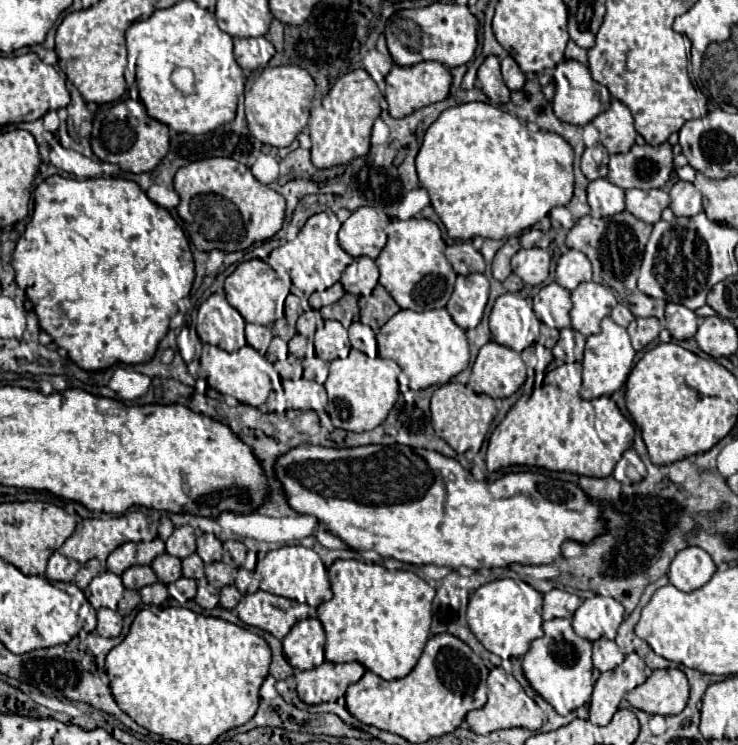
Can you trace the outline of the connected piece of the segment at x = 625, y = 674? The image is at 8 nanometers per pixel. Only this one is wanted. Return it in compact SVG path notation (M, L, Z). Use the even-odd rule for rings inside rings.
M628 654L618 668L602 672L594 684L590 700L590 722L596 726L606 726L616 714L624 694L644 684L646 678L646 664L638 654Z

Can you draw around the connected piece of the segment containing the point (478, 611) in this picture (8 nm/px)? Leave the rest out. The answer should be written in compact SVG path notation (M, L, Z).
M502 578L480 586L468 602L466 622L480 644L502 660L520 658L530 650L536 638L544 636L542 630L542 594L528 586L526 582L514 582L512 578Z

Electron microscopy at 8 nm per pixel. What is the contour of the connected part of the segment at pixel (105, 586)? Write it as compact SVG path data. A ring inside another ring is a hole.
M104 572L100 576L96 576L88 588L84 590L86 594L86 600L98 610L98 608L110 608L110 610L116 610L116 604L122 600L122 594L124 594L124 584L122 584L122 578L118 574L112 574L112 572Z

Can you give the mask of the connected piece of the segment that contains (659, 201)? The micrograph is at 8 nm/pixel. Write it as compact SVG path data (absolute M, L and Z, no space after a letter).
M626 190L626 210L644 222L658 222L664 208L670 206L670 196L666 190Z

